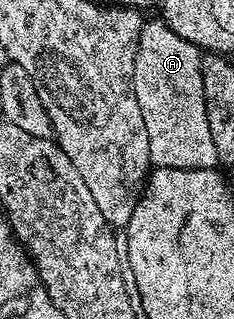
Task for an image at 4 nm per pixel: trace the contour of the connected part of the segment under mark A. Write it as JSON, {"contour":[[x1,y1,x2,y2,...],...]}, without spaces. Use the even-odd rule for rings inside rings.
{"contour":[[160,19,147,20,138,40,138,50,134,60,134,94,144,115,144,127,148,131,148,143,153,160,168,163,171,169,213,169,218,165,216,143,212,143,212,131,204,103,202,86,202,57,198,46,180,39]]}

